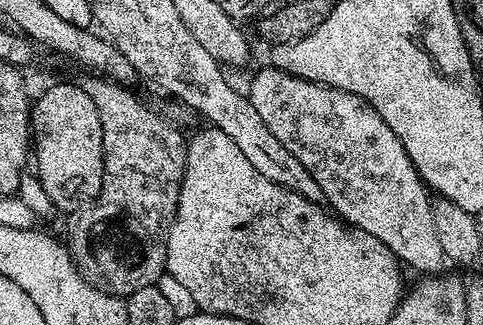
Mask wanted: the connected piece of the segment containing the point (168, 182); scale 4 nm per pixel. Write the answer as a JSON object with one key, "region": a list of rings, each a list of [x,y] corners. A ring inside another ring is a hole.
{"region":[[[83,74],[77,83],[97,106],[103,131],[102,189],[94,201],[84,204],[70,217],[68,251],[83,277],[95,288],[126,298],[137,290],[154,287],[167,267],[167,238],[179,201],[181,182],[187,165],[187,140],[171,124],[150,112],[122,83],[97,74]]]}

